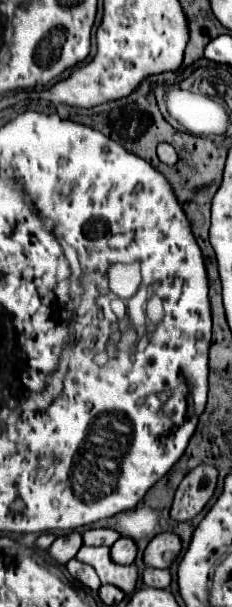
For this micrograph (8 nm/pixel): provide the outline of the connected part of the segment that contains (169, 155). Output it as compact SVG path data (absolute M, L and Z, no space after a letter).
M159 144L157 146L157 156L163 164L169 164L169 166L173 166L177 162L177 152L171 144Z

